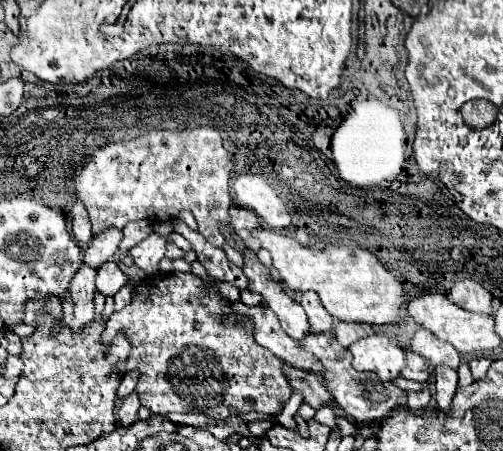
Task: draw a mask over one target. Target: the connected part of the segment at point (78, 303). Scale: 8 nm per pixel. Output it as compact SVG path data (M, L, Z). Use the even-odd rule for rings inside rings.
M83 264L81 270L71 280L71 290L67 300L63 302L63 320L71 328L71 332L81 332L95 316L95 278L93 270Z

